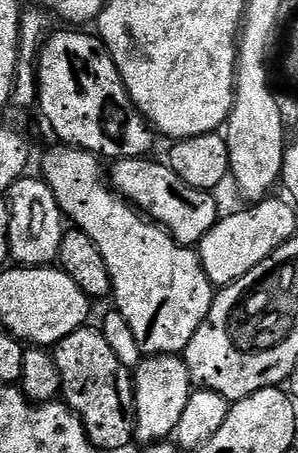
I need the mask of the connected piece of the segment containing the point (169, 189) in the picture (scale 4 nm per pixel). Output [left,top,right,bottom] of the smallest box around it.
[108,157,219,248]

